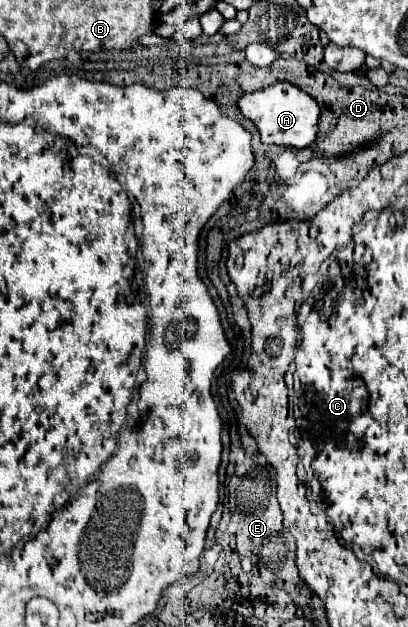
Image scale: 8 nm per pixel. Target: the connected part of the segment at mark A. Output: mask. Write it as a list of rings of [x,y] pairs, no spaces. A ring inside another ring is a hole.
[[[276,82],[262,90],[248,92],[240,96],[238,108],[244,114],[244,118],[254,122],[254,126],[260,132],[262,144],[278,144],[300,150],[310,146],[318,134],[320,106],[316,104],[314,98],[310,98],[306,92],[302,92],[298,86],[290,82]]]

